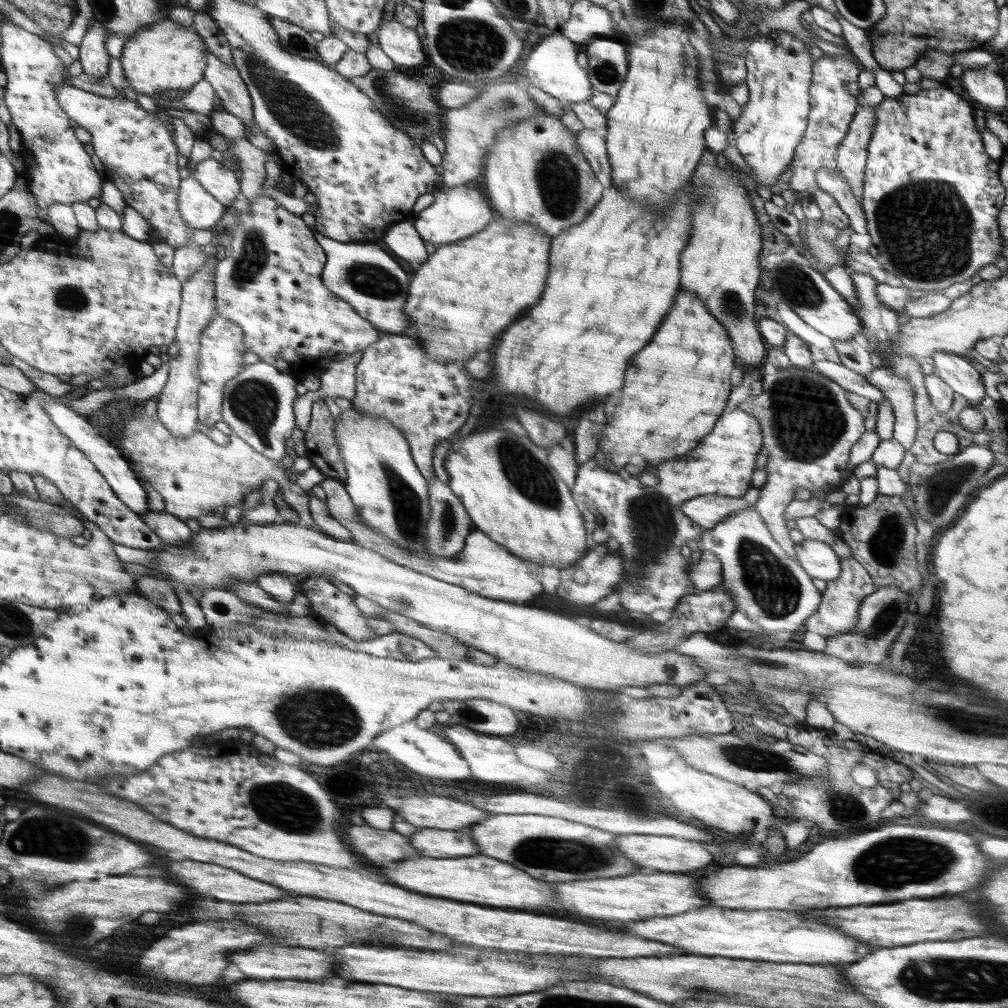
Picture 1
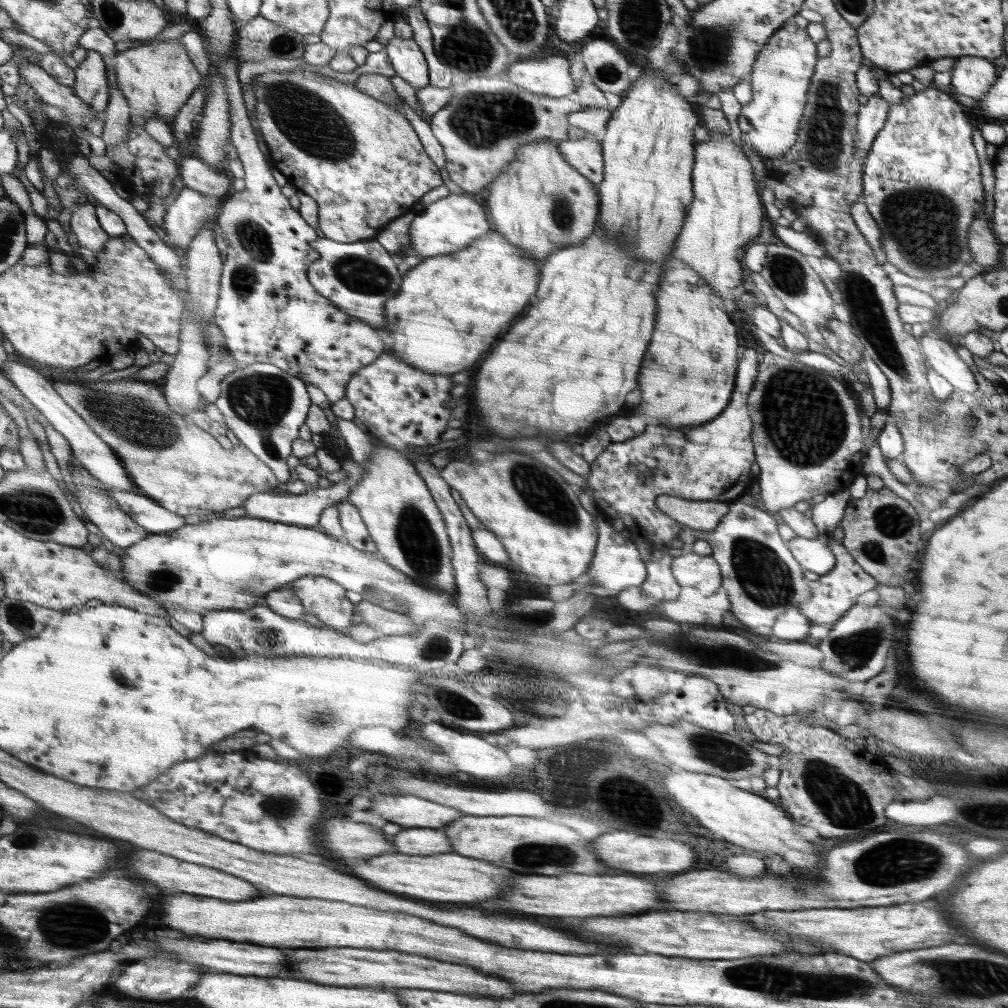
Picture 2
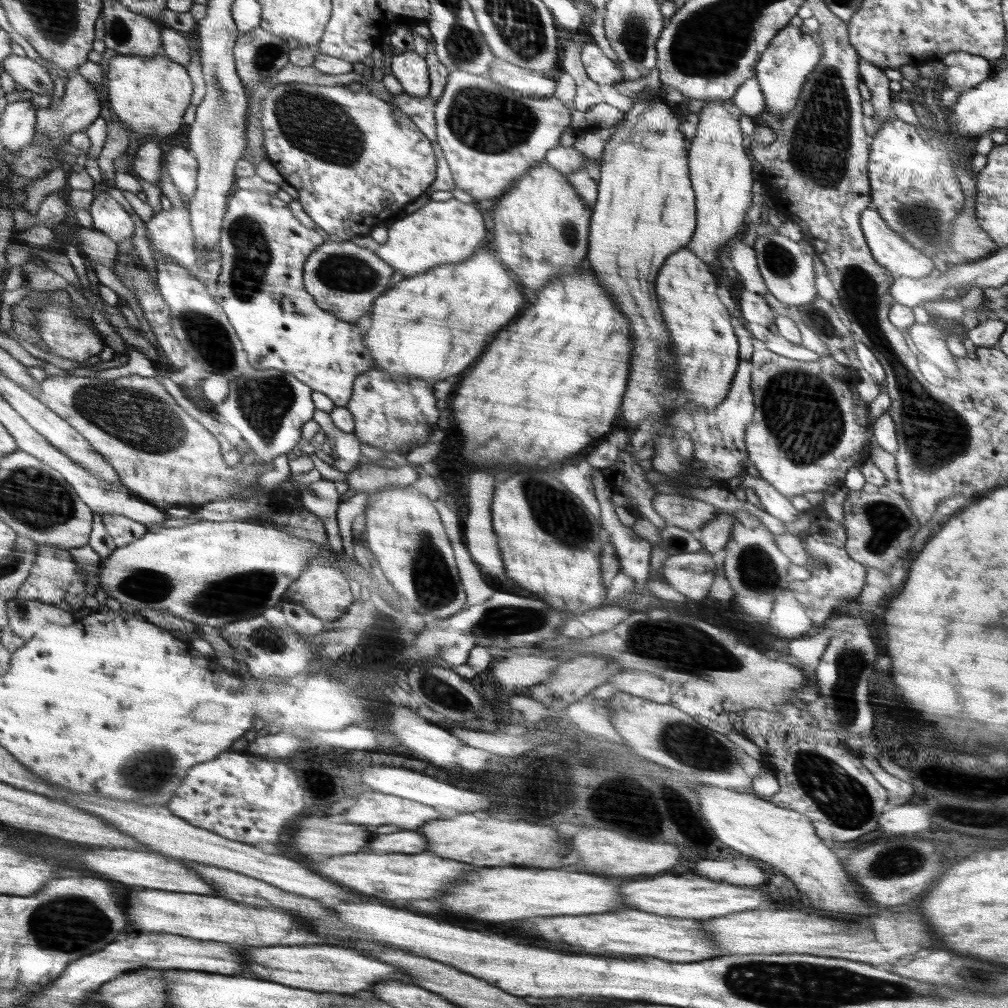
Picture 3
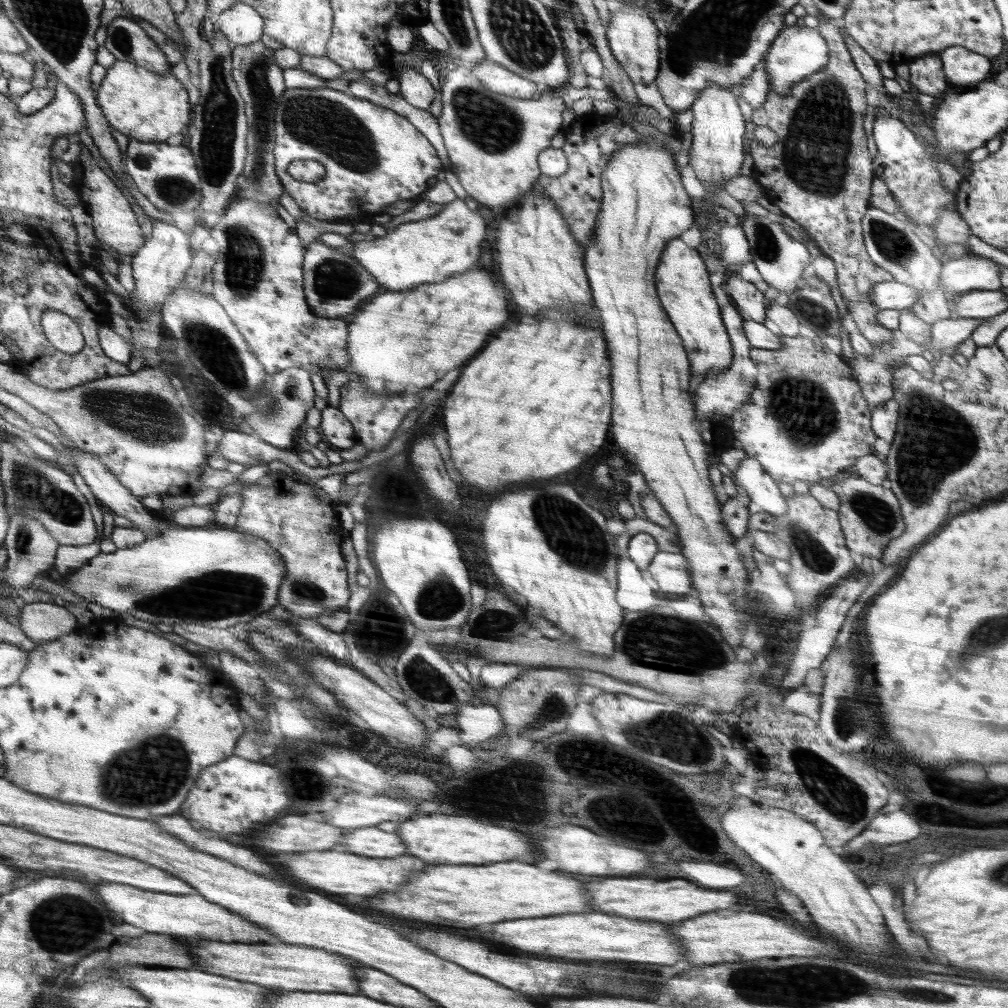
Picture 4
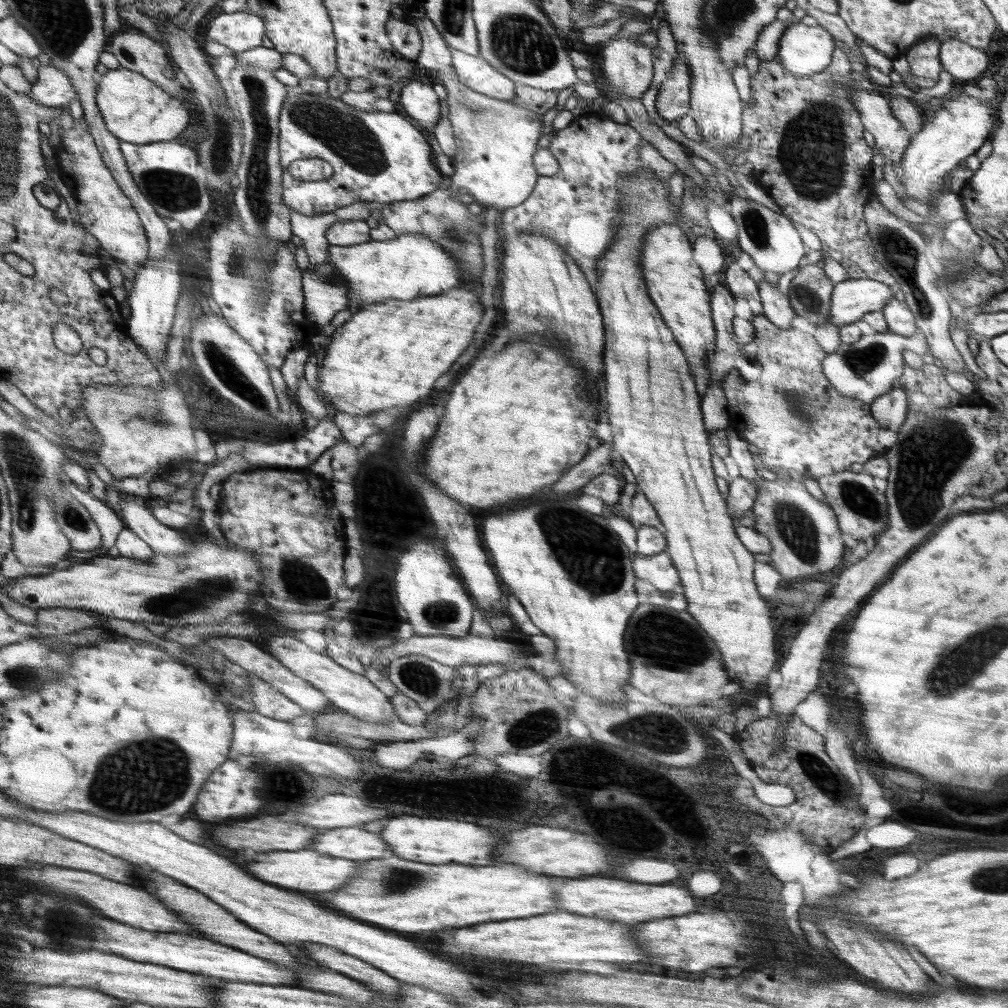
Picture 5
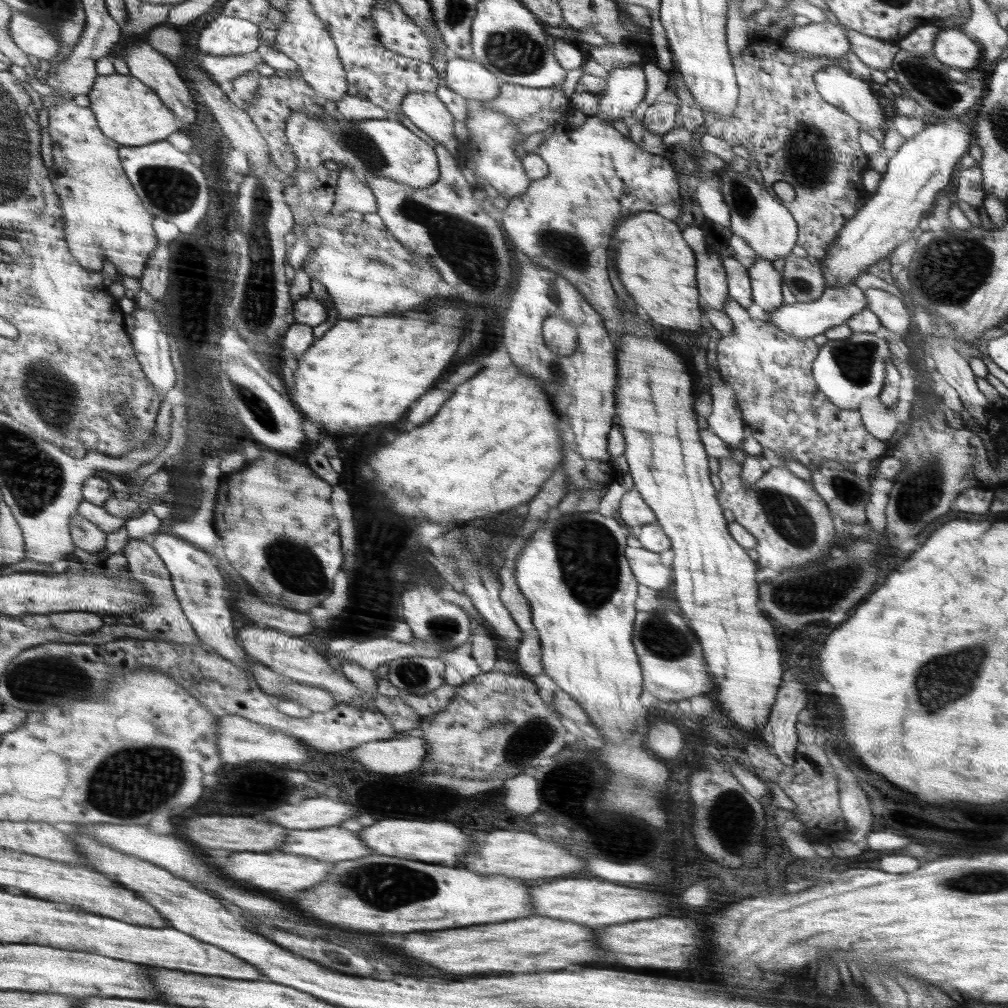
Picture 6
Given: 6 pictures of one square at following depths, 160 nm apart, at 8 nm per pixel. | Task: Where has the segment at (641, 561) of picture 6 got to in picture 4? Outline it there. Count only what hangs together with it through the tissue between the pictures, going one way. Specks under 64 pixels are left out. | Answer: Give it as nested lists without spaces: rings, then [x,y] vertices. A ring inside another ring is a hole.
[[[658,551],[645,568],[662,592],[694,594],[686,559],[681,552]]]

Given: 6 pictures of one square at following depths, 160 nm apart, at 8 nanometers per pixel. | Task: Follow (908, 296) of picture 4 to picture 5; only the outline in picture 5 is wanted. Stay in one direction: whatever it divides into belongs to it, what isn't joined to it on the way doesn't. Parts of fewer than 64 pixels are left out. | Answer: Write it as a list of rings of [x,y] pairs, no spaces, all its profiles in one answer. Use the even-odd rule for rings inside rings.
[[[846,279],[833,286],[831,292],[831,305],[829,308],[830,324],[847,325],[860,320],[864,313],[882,310],[884,305],[900,293],[893,293],[890,286],[883,282],[870,279]]]

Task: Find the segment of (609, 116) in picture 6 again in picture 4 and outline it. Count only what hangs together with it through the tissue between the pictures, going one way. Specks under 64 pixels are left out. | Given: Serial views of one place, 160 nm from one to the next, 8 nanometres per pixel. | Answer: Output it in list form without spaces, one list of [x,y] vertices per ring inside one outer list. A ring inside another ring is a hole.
[[[622,2],[624,6],[612,13],[607,26],[607,39],[612,56],[625,69],[634,85],[638,83],[650,84],[656,80],[659,71],[658,36],[660,33],[654,21],[648,17],[648,7],[627,7],[632,2]]]

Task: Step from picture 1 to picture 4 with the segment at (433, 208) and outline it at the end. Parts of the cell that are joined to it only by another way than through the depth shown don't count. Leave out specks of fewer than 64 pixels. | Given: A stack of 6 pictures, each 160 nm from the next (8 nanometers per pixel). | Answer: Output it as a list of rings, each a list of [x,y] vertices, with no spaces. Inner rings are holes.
[[[457,198],[452,202],[446,203],[444,208],[434,212],[432,217],[418,221],[410,221],[398,226],[394,232],[389,232],[380,238],[376,237],[371,242],[357,242],[349,251],[372,276],[376,282],[383,286],[384,290],[408,290],[416,284],[422,282],[444,282],[456,272],[466,272],[470,270],[476,260],[480,258],[480,244],[486,236],[486,222],[478,212],[472,212],[462,199]]]

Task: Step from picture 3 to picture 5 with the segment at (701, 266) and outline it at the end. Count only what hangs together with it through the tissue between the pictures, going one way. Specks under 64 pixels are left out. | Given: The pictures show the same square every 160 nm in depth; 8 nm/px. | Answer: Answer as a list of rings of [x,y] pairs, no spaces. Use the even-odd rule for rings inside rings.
[[[658,224],[647,232],[642,250],[642,264],[644,264],[644,280],[648,280],[648,292],[652,292],[652,300],[656,300],[656,308],[662,314],[662,320],[673,332],[676,342],[681,346],[686,356],[707,358],[706,344],[715,336],[714,320],[711,313],[711,290],[707,283],[701,266],[692,258],[692,246],[684,232],[676,224]]]

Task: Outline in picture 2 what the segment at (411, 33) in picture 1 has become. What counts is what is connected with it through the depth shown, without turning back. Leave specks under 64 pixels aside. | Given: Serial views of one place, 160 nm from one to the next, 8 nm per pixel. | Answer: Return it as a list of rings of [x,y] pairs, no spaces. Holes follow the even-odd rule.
[[[393,37],[384,48],[397,76],[415,89],[428,86],[428,70],[424,53],[414,38]]]

